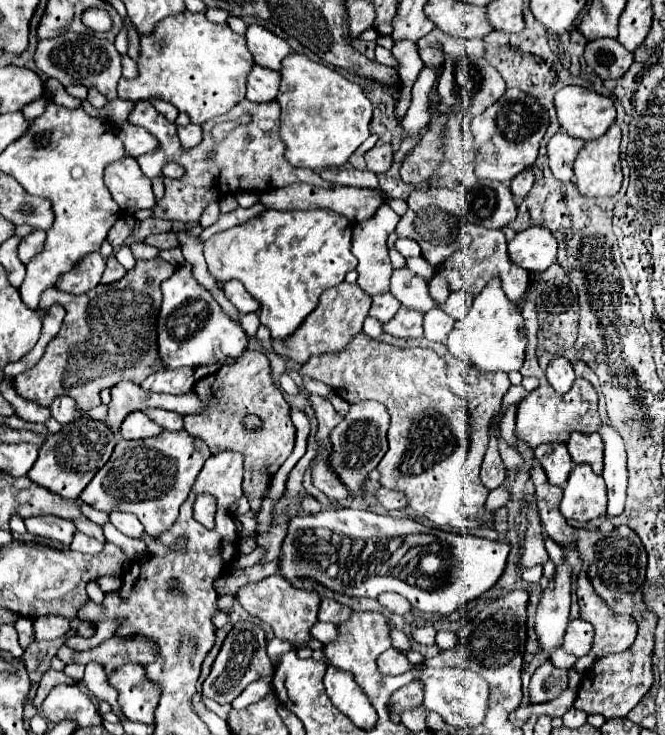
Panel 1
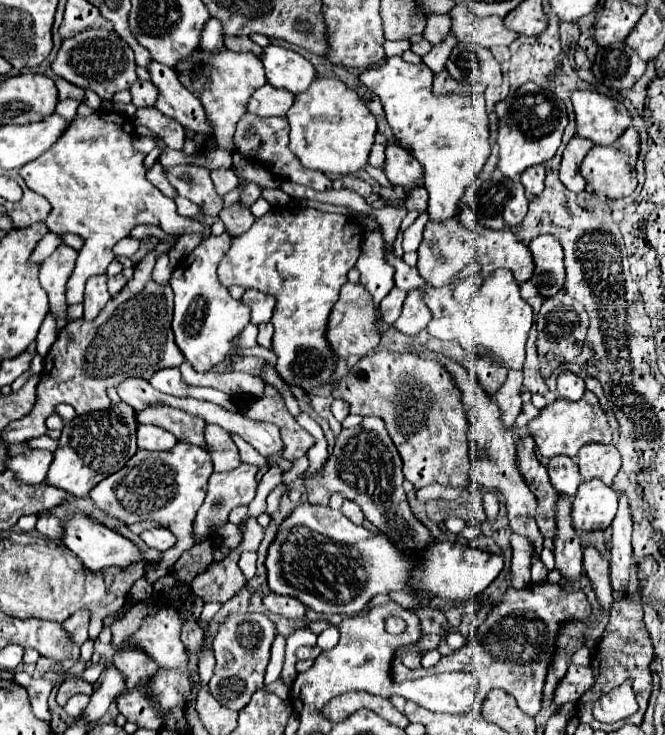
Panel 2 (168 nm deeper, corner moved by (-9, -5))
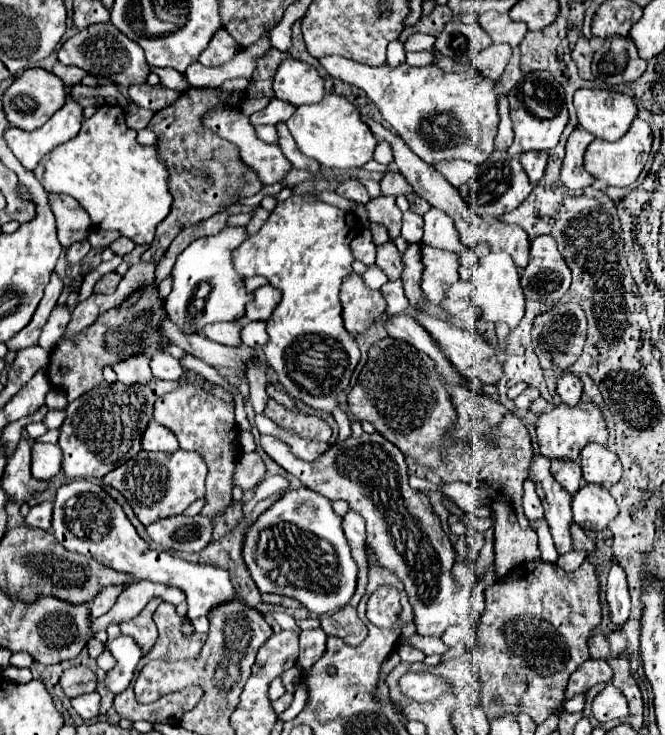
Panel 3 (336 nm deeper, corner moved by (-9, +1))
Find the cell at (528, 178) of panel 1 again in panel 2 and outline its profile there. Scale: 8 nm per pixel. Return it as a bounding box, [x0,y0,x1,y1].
[521,166,545,196]

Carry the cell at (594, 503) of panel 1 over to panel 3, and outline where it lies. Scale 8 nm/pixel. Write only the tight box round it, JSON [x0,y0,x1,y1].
[573,484,617,532]

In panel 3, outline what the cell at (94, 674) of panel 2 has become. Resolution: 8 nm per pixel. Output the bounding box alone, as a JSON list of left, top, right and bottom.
[121,600,161,654]

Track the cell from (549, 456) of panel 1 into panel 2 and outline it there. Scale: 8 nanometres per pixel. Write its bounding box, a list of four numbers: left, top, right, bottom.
[549,456,581,494]

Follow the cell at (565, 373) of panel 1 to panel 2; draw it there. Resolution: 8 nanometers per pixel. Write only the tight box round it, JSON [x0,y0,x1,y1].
[557,372,585,400]

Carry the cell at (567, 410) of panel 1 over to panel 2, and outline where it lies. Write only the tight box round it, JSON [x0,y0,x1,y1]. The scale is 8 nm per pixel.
[529,390,611,458]

